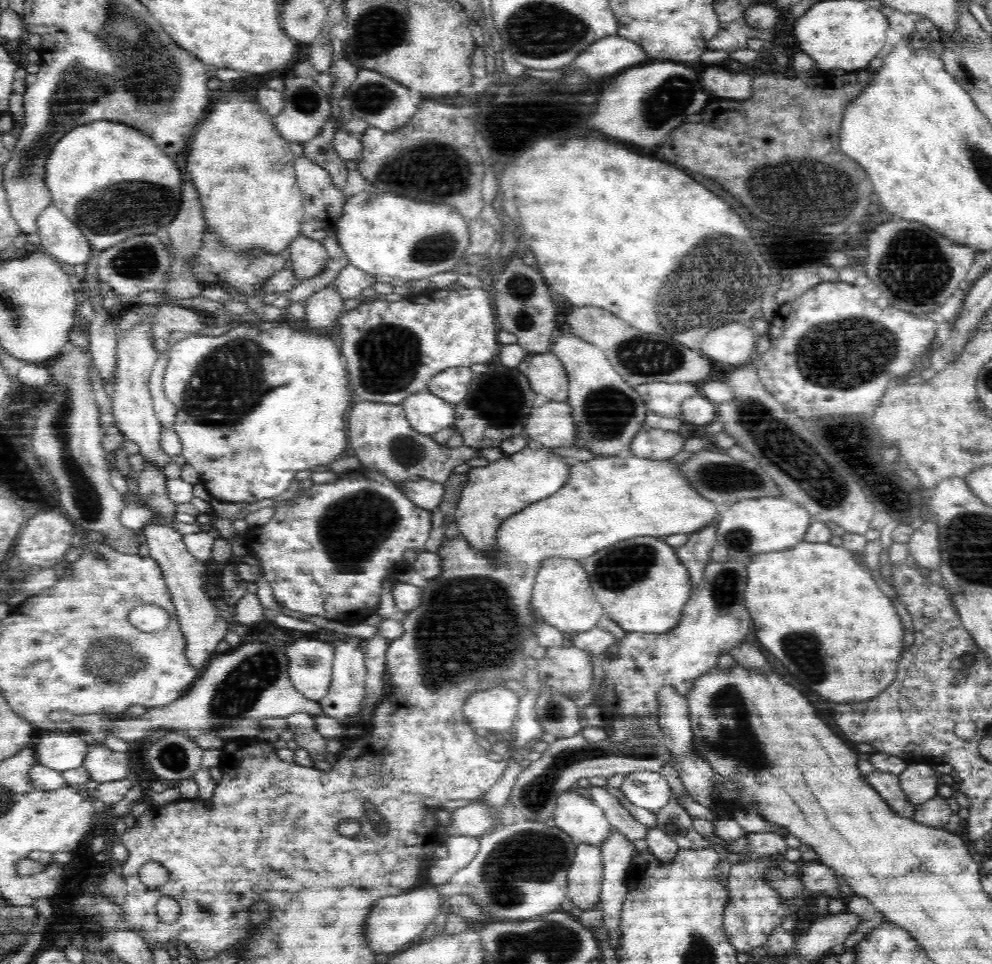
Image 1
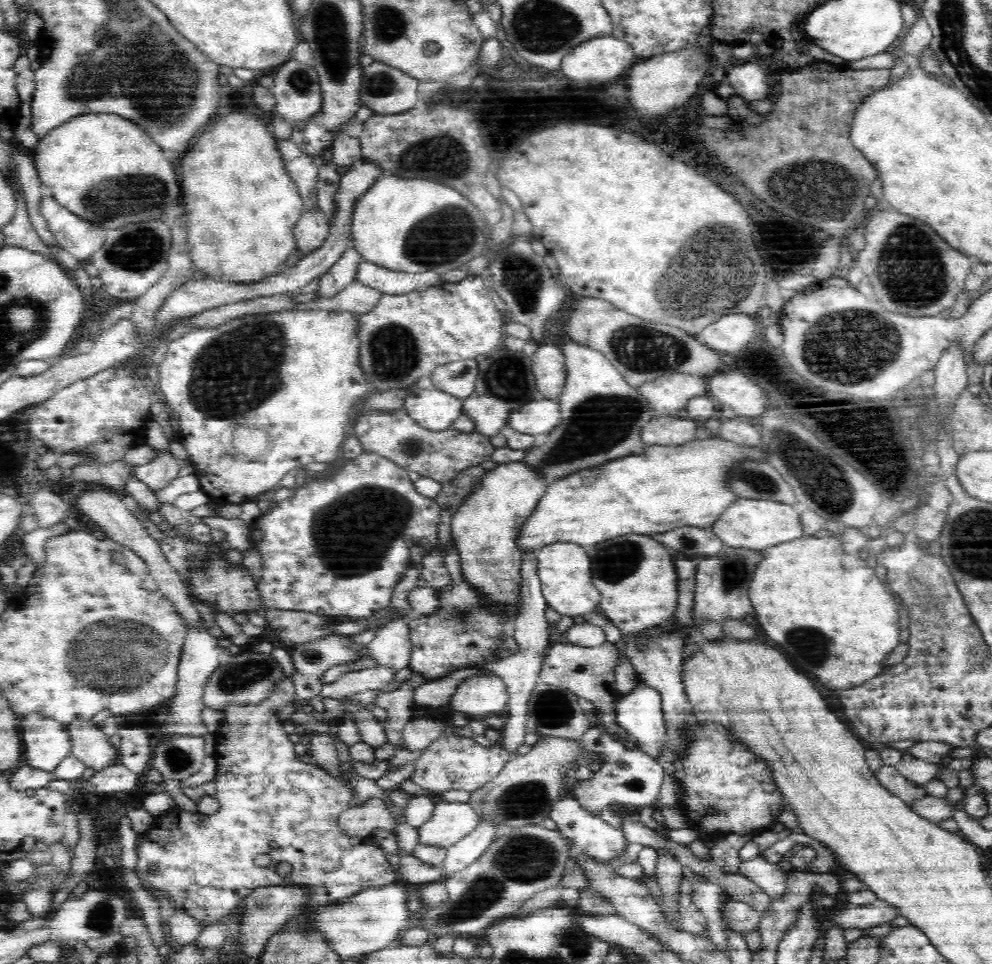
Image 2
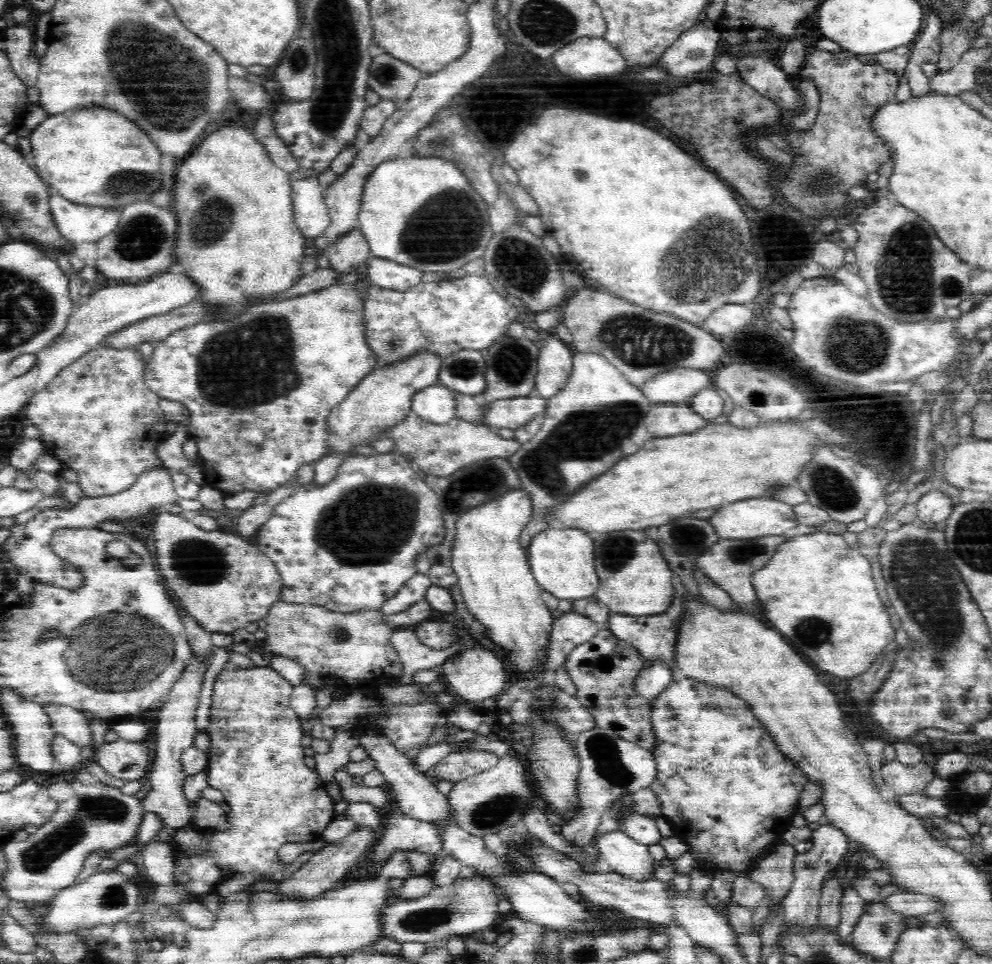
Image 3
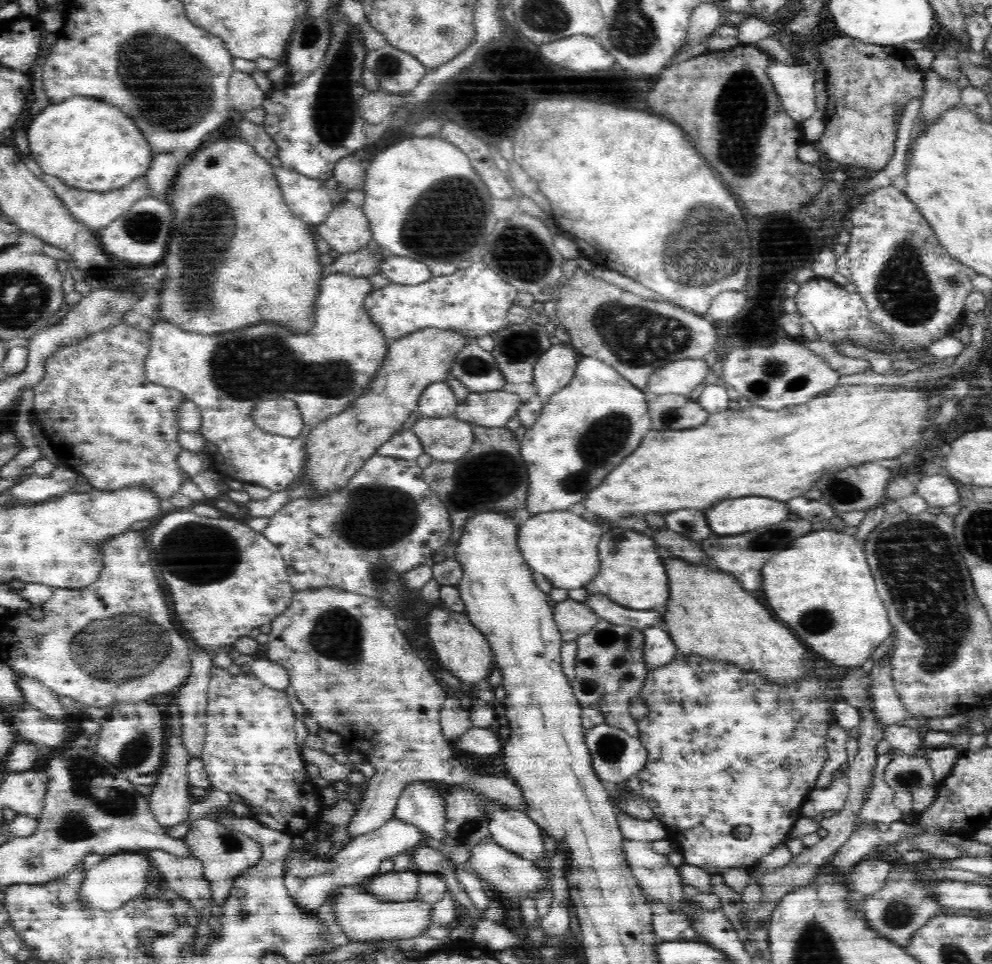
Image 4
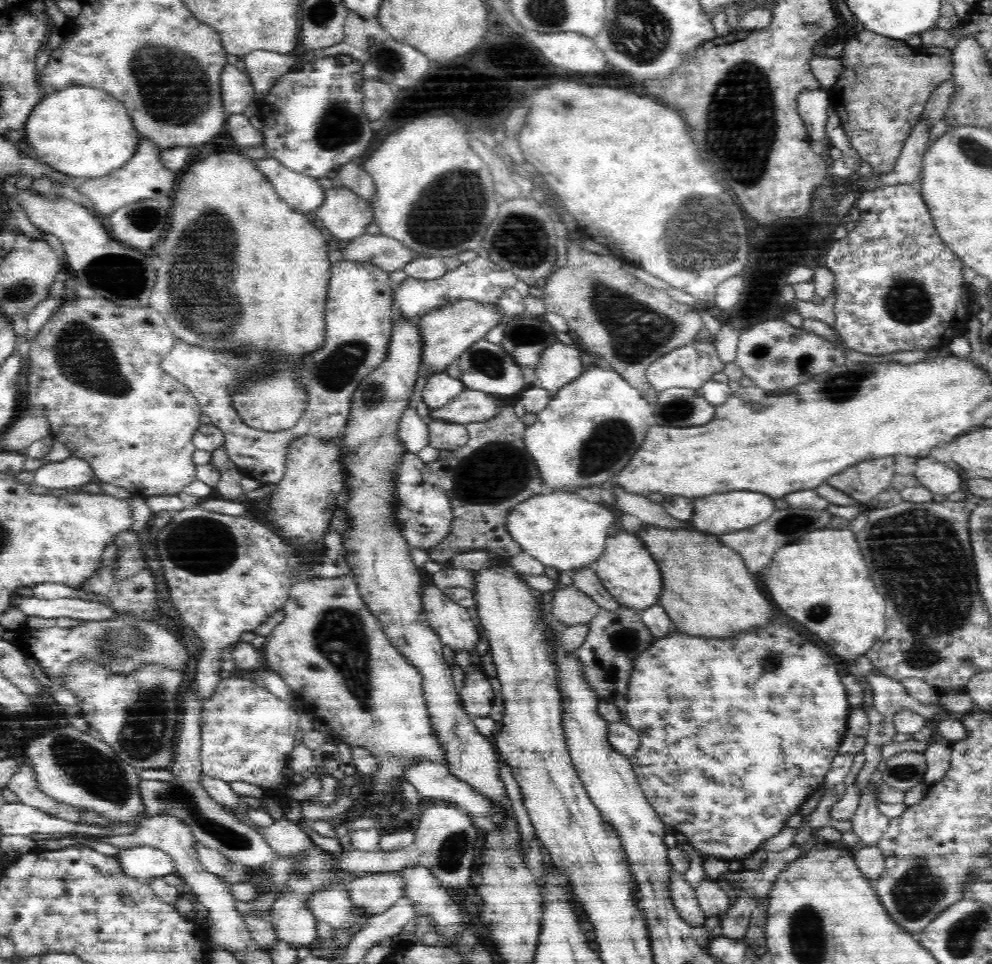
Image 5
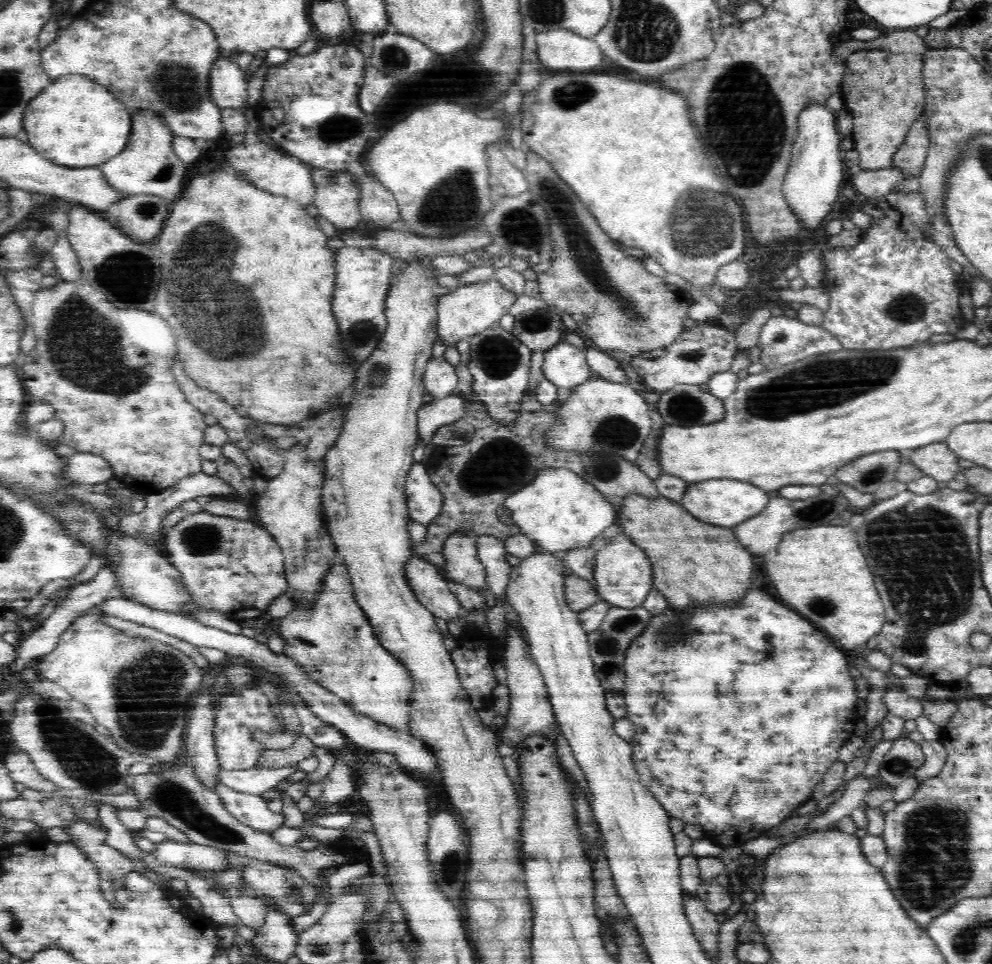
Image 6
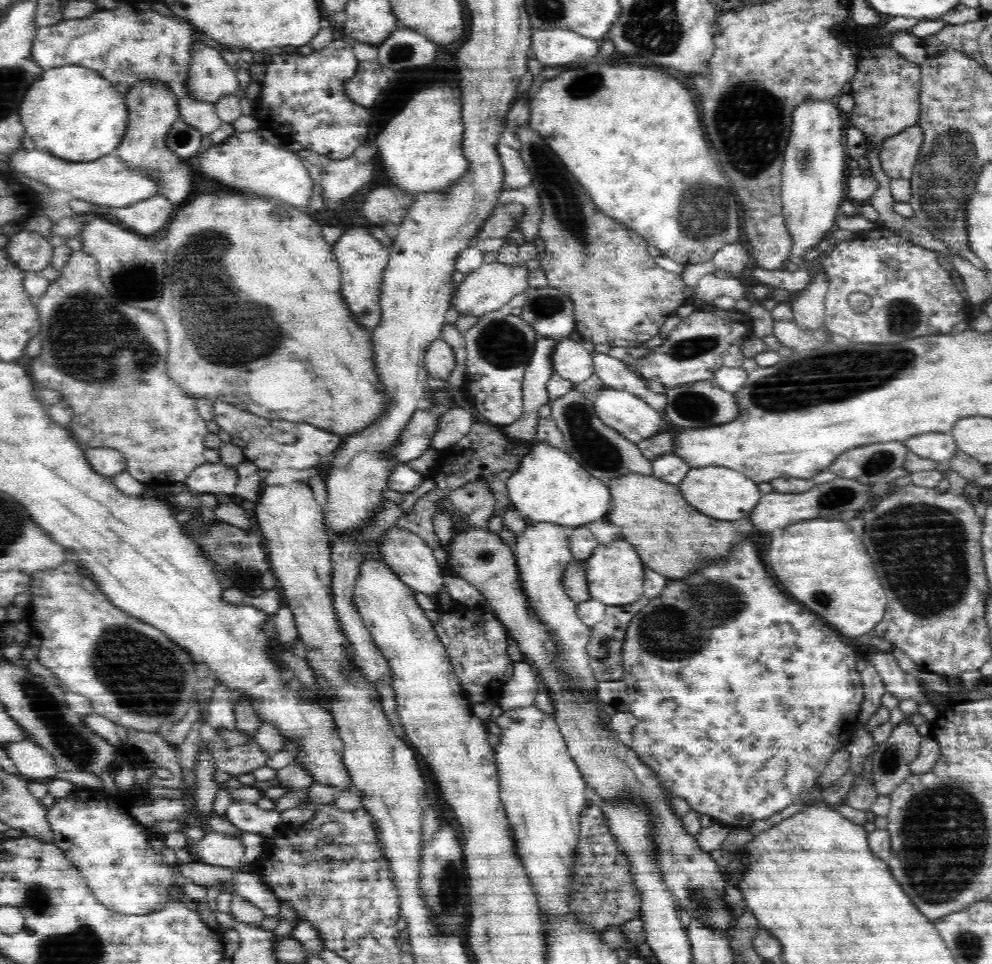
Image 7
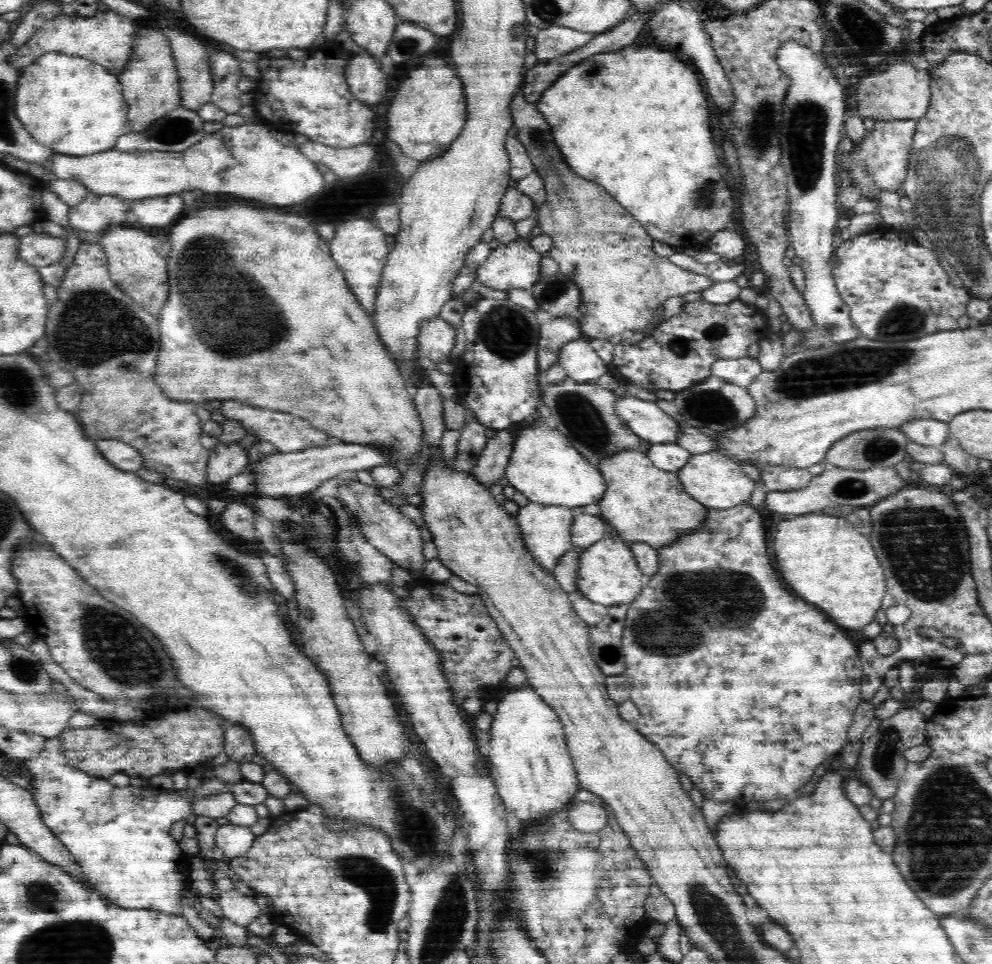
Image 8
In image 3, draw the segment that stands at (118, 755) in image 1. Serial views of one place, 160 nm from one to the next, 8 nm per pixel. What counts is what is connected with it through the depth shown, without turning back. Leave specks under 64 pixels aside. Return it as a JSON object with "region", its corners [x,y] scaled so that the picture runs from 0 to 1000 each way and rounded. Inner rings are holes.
{"region":[[[48,730],[44,732],[53,757],[65,766],[71,767],[77,774],[87,776],[93,770],[93,757],[83,738],[60,732],[59,730]]]}

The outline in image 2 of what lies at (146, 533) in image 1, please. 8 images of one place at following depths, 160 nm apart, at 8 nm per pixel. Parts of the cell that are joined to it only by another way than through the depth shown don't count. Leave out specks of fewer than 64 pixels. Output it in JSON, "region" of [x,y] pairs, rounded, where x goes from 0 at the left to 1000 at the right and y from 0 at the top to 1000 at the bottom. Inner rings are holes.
{"region":[[[202,645],[202,648],[204,649],[192,650],[188,648],[186,651],[188,664],[180,685],[177,719],[169,727],[168,750],[160,753],[163,769],[173,762],[196,762],[207,766],[211,766],[212,762],[208,751],[204,750],[202,741],[207,734],[205,731],[206,712],[208,712],[208,707],[213,703],[215,697],[222,691],[224,674],[220,668],[221,663],[210,656],[205,645]]]}

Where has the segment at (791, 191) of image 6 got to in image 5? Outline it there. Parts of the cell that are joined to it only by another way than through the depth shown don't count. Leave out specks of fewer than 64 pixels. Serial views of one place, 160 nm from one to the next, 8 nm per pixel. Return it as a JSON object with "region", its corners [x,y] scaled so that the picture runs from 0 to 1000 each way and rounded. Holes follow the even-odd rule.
{"region":[[[823,92],[810,94],[802,102],[803,113],[811,136],[815,137],[816,145],[821,147],[829,147],[833,143],[831,139],[831,131],[833,131],[833,112],[837,108],[835,93]]]}

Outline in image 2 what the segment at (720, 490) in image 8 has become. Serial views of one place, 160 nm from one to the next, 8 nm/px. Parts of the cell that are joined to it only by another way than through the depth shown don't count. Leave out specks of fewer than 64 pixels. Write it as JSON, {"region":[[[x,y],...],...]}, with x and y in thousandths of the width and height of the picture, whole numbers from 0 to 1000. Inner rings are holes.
{"region":[[[754,516],[742,518],[718,546],[718,551],[730,565],[738,568],[752,568],[771,573],[776,567],[811,557],[806,531],[799,524],[779,519]]]}

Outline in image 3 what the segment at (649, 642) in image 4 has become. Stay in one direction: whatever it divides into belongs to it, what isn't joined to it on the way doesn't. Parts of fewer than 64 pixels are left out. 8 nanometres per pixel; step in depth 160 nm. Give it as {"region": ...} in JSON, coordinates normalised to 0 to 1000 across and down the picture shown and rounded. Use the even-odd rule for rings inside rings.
{"region":[[[651,685],[648,687],[647,696],[639,707],[639,716],[651,728],[655,728],[666,716],[669,716],[677,706],[679,695],[668,687]]]}

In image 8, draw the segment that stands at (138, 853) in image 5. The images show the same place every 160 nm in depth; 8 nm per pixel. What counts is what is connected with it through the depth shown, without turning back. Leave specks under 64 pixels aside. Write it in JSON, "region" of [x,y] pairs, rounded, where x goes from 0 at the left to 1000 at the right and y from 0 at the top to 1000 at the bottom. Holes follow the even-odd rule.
{"region":[[[232,854],[222,857],[218,864],[217,879],[226,884],[227,892],[238,890],[238,888],[246,889],[257,869],[258,866],[254,865],[252,858]]]}

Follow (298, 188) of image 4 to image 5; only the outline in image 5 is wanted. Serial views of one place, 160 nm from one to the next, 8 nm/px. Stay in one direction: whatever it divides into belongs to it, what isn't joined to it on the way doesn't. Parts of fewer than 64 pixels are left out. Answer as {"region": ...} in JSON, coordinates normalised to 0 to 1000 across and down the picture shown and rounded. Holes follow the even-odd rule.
{"region":[[[278,163],[262,166],[258,174],[270,186],[279,203],[300,220],[319,219],[328,207],[328,196],[320,185],[290,174]]]}

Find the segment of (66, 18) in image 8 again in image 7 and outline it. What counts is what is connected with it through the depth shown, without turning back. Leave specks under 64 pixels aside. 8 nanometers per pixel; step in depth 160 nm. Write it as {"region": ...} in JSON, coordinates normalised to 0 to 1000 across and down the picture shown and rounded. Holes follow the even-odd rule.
{"region":[[[133,12],[121,15],[117,21],[65,20],[65,23],[58,22],[54,27],[38,29],[33,41],[32,61],[43,73],[60,70],[63,66],[95,72],[107,83],[113,83],[113,87],[117,87],[125,100],[129,99],[139,83],[169,85],[180,102],[180,122],[183,122],[183,127],[196,132],[204,140],[212,140],[224,129],[217,108],[195,102],[189,89],[195,60],[194,46],[199,44],[194,27],[191,21],[180,18],[154,15],[145,21],[143,15]],[[125,33],[127,41],[115,41],[125,37]]]}

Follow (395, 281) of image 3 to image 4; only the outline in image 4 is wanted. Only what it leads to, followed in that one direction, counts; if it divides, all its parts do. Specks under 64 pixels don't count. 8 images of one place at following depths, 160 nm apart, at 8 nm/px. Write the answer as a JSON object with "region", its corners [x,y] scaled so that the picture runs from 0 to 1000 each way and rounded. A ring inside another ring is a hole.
{"region":[[[391,265],[382,276],[381,284],[385,284],[397,295],[423,295],[435,287],[431,276],[422,270],[409,266]]]}

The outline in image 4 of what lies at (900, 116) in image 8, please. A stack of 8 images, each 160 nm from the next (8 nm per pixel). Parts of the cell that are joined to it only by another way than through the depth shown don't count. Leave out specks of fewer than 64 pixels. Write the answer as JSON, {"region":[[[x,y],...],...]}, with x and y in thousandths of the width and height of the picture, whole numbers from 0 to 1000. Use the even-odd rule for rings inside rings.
{"region":[[[850,36],[829,46],[826,64],[829,64],[833,74],[831,84],[835,96],[832,114],[833,133],[823,147],[827,160],[833,160],[835,164],[848,171],[886,177],[901,161],[901,145],[904,145],[901,131],[903,114],[919,104],[928,104],[934,98],[934,80],[929,79],[929,75],[923,71],[917,58],[911,58],[911,62],[903,60],[899,47],[863,41],[861,37]]]}

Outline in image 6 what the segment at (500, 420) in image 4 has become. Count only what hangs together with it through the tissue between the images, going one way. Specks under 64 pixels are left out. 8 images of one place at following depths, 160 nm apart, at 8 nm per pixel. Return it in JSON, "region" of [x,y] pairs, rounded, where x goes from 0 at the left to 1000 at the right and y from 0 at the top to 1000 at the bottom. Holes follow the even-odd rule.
{"region":[[[459,408],[426,420],[420,427],[421,454],[425,462],[432,467],[435,464],[434,454],[438,449],[445,442],[467,434],[470,419],[472,415]]]}

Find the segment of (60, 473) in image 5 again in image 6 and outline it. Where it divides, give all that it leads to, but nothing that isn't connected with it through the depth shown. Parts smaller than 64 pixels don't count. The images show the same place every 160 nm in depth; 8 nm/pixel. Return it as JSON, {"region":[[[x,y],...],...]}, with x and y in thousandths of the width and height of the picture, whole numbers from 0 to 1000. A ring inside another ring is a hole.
{"region":[[[76,469],[71,473],[67,495],[80,498],[82,504],[93,504],[115,496],[116,489],[107,474],[91,469]]]}

